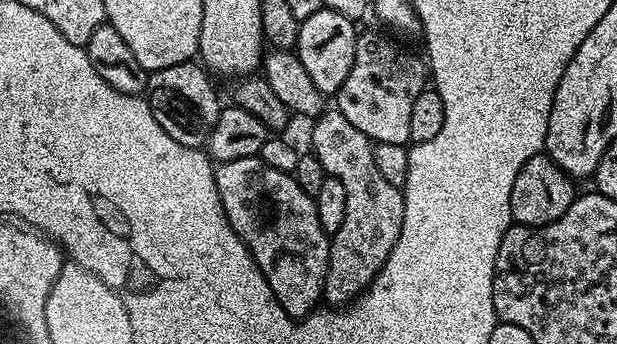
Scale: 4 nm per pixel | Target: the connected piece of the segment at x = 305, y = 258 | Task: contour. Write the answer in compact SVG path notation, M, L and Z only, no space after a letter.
M259 156L221 161L215 170L226 219L238 239L246 243L266 283L270 283L274 299L290 317L307 317L324 292L330 240L318 219L314 198L298 187L293 174L268 169Z

